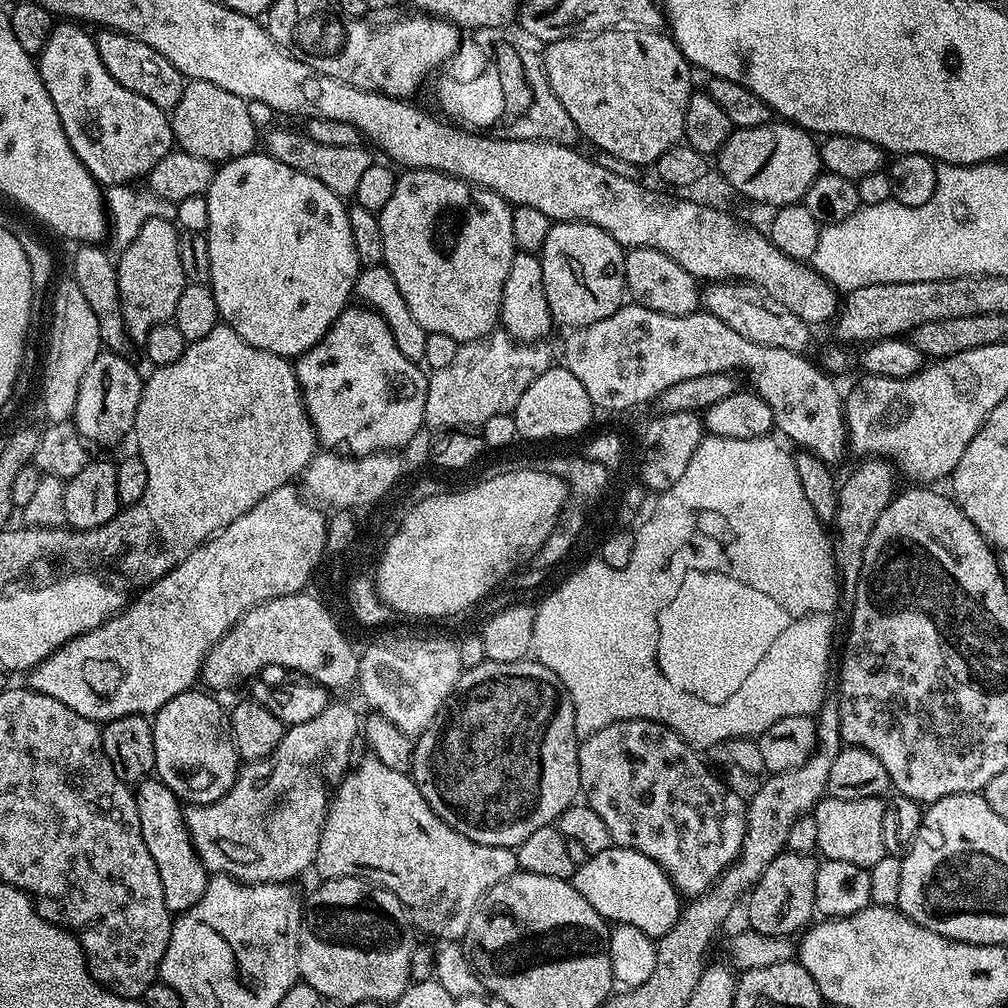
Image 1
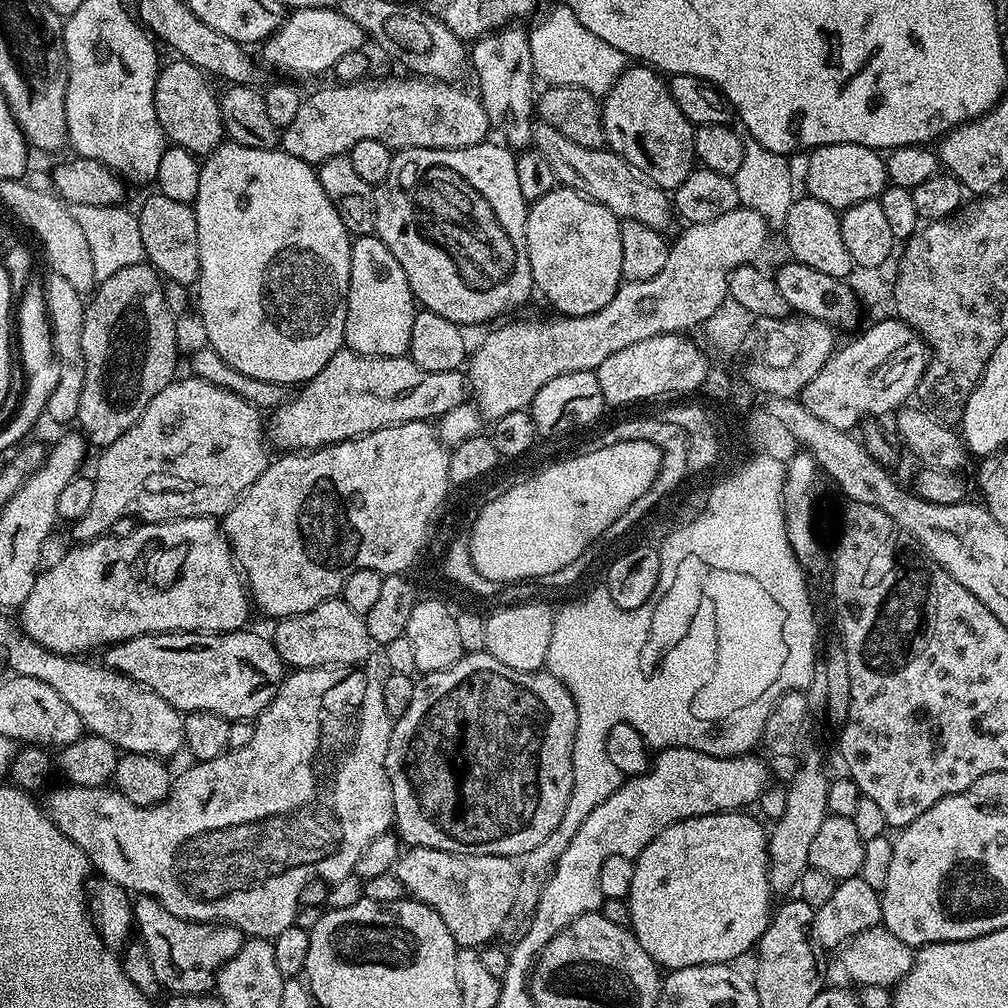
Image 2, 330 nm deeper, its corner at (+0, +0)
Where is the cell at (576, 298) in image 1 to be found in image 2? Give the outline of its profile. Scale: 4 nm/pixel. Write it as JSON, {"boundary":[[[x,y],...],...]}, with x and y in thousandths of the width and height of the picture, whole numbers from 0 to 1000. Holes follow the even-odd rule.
{"boundary":[[[553,185],[549,190],[527,199],[522,220],[522,248],[526,256],[528,281],[552,305],[553,311],[562,313],[584,313],[609,296],[617,281],[617,232],[615,215],[601,208],[588,198],[582,198],[576,190]]]}

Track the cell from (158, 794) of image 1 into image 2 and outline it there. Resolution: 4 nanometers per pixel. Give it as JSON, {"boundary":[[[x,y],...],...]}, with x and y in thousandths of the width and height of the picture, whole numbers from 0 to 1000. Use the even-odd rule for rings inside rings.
{"boundary":[[[136,888],[131,893],[131,912],[143,941],[149,946],[160,981],[171,986],[209,985],[218,959],[240,942],[244,932],[242,926],[230,917],[202,917],[199,913],[177,911],[152,889]]]}

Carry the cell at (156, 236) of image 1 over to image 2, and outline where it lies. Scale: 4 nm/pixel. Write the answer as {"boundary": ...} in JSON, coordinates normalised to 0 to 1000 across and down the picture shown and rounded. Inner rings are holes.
{"boundary":[[[144,260],[98,279],[86,299],[81,319],[85,379],[75,417],[86,439],[96,440],[96,445],[120,435],[137,419],[150,396],[176,376],[175,317],[163,299],[163,285],[159,271]]]}

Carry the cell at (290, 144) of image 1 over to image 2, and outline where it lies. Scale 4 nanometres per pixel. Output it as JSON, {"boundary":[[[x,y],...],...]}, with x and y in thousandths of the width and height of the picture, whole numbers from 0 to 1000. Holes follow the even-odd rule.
{"boundary":[[[405,77],[409,79],[385,79],[382,83],[365,83],[366,81],[354,81],[351,83],[334,82],[333,87],[317,87],[314,91],[306,91],[300,101],[300,106],[296,109],[295,116],[292,121],[288,121],[288,125],[284,125],[280,129],[280,149],[284,153],[288,153],[292,157],[296,157],[305,163],[315,165],[319,160],[326,159],[332,155],[339,155],[346,151],[351,145],[355,145],[355,141],[363,141],[370,139],[371,141],[379,141],[384,147],[390,149],[400,149],[403,147],[465,147],[471,143],[479,143],[485,138],[486,124],[484,114],[480,106],[476,104],[475,98],[471,94],[468,95],[464,91],[459,91],[456,85],[449,85],[439,81],[430,81],[424,77]]]}

